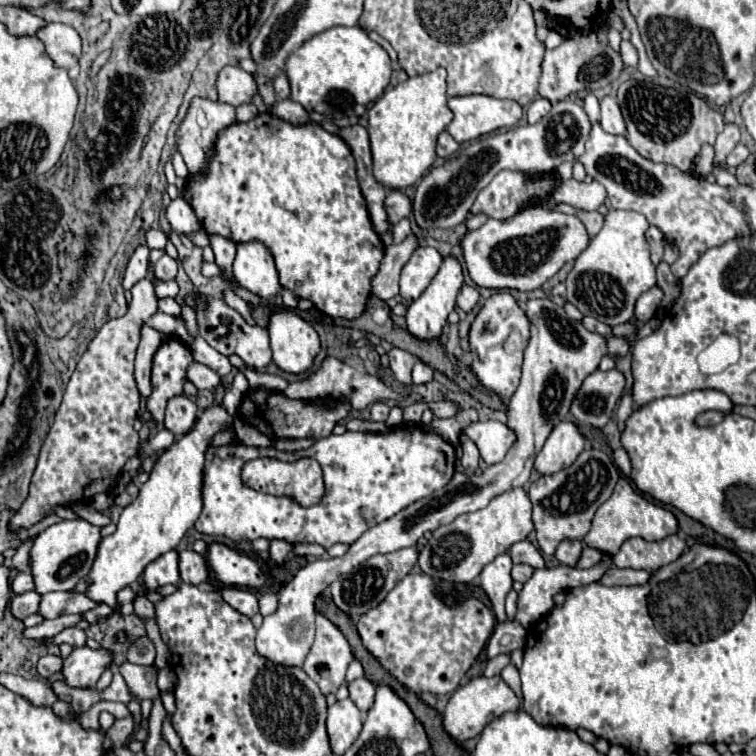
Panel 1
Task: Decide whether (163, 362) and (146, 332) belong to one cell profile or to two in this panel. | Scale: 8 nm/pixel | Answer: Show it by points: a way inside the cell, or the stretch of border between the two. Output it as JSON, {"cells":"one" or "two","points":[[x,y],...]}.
{"cells":"two","points":[[146,398],[152,392],[151,370],[154,355],[160,348],[161,342],[164,342],[166,339]]}

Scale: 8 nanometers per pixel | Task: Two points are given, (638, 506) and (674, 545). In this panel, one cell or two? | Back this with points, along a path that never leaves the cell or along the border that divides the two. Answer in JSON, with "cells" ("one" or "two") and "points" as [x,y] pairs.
{"cells":"two","points":[[611,556],[618,553],[622,543],[632,537],[642,537],[646,541],[661,541],[670,535],[680,533]]}

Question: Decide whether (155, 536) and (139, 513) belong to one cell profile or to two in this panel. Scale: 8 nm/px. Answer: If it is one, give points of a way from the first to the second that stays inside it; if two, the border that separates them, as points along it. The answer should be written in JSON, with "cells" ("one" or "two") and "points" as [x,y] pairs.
{"cells":"one","points":[[145,525]]}

